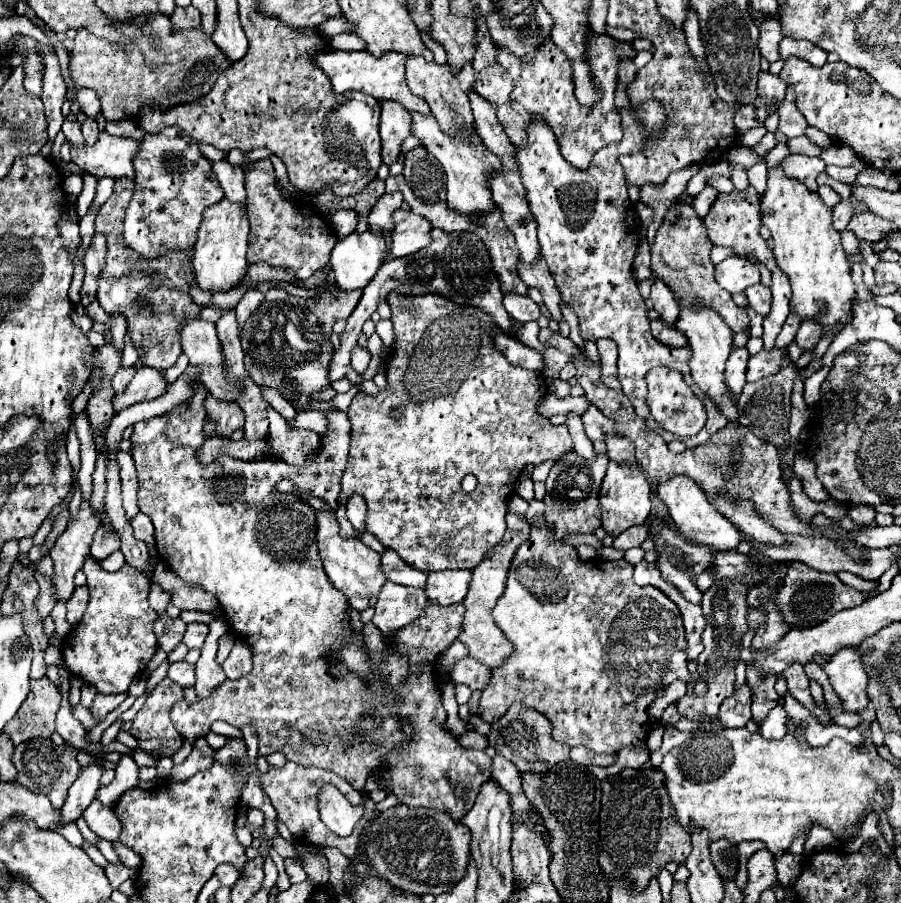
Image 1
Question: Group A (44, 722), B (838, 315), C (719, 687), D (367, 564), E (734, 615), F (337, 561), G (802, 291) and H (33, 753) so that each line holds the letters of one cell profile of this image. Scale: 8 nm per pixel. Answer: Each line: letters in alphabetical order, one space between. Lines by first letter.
A
B G
C E
D F
H

